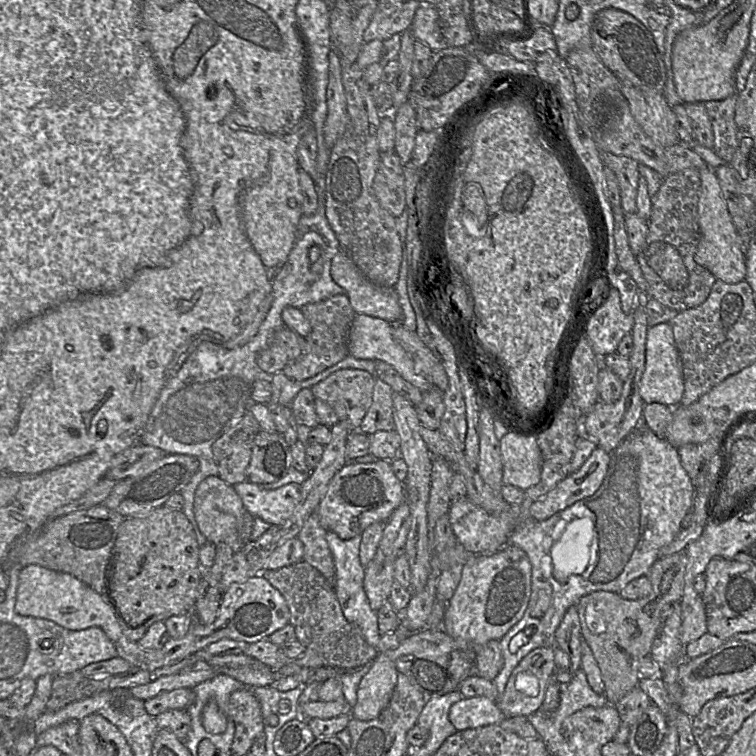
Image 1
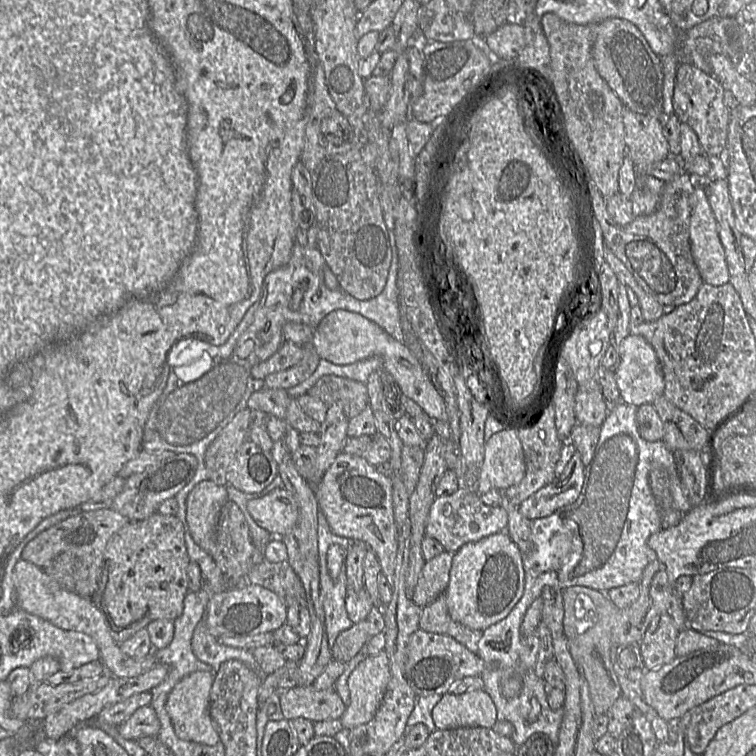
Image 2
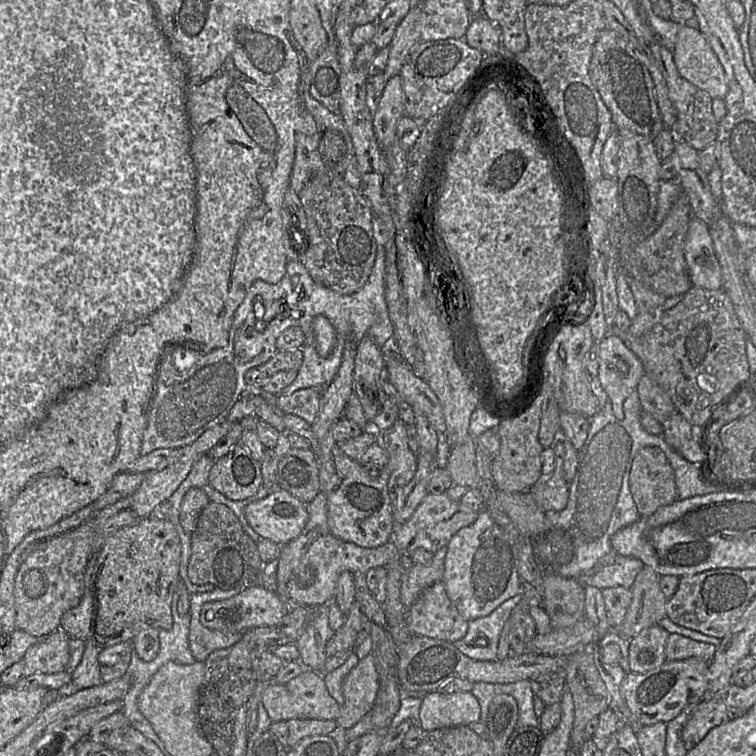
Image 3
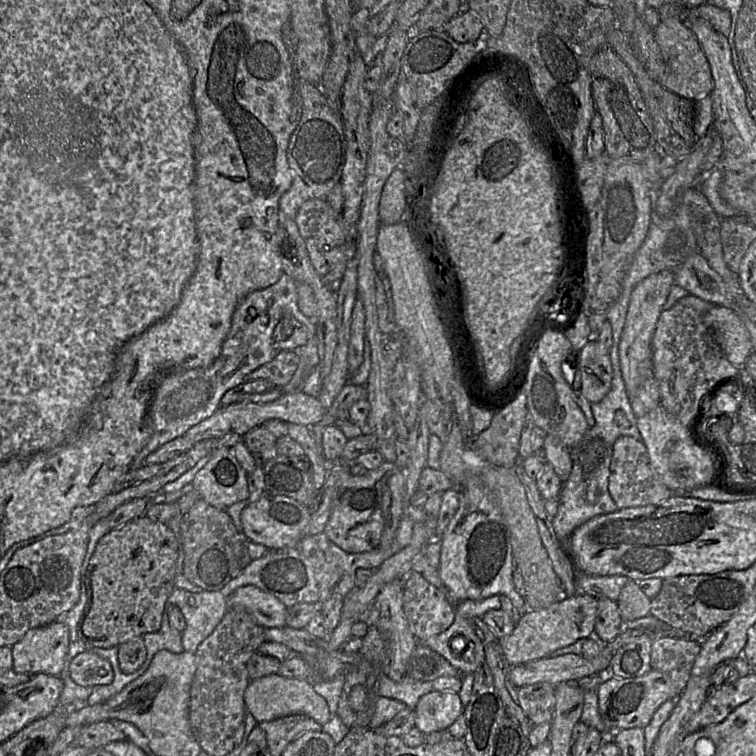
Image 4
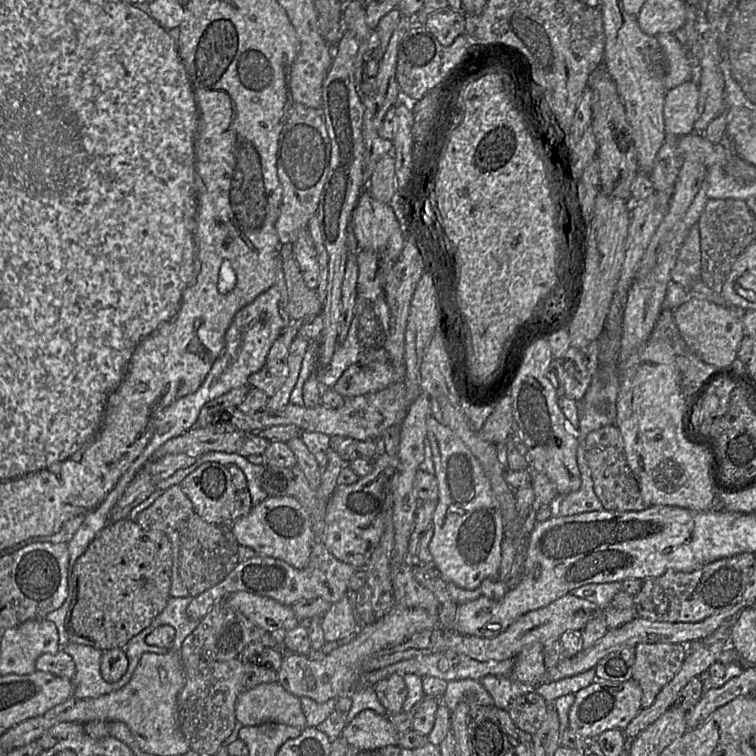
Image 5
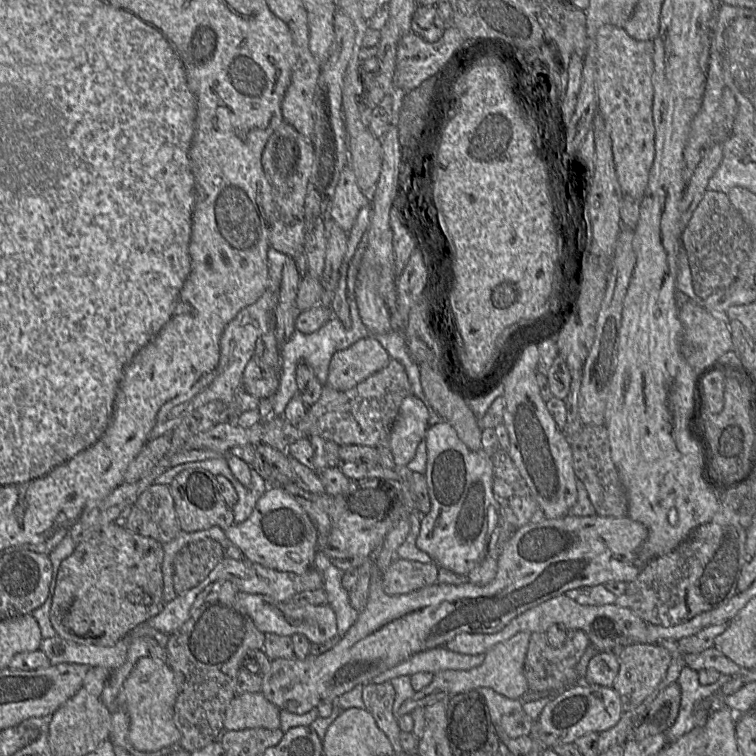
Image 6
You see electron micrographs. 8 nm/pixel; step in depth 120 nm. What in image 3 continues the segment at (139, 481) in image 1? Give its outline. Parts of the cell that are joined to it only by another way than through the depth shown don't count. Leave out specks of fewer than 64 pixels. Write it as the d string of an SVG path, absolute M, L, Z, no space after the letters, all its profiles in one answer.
M225 420L206 430L193 443L180 448L173 448L175 451L172 452L172 456L169 457L167 463L164 463L163 466L159 466L155 470L145 473L145 478L138 489L130 495L130 509L132 509L139 518L151 516L153 509L162 501L168 500L179 485L185 480L196 460L201 455L207 453L222 437L227 435L233 425L234 424Z

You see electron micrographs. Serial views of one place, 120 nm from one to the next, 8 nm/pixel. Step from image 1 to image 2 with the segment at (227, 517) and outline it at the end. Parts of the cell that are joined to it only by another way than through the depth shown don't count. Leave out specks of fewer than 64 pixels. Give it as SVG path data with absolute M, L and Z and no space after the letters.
M212 480L199 482L186 499L186 521L192 538L212 558L221 508L229 501L227 489Z

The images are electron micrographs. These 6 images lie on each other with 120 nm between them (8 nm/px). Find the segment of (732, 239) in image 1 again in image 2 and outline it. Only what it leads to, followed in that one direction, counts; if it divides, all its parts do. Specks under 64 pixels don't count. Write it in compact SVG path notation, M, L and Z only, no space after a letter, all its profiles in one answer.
M704 182L696 183L694 189L689 232L691 253L703 282L712 286L729 283L724 248Z

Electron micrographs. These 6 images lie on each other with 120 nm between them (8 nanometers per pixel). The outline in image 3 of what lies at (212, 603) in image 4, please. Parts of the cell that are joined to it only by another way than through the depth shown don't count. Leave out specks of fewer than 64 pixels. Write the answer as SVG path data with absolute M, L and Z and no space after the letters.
M248 587L190 594L189 649L196 661L204 662L215 650L231 647L241 639L242 632L222 632L205 627L200 621L204 603L231 598Z

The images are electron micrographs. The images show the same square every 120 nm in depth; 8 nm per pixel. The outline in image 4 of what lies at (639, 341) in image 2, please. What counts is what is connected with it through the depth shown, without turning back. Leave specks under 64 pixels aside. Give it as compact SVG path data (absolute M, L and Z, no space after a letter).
M588 341L579 351L576 373L570 385L573 391L581 391L590 403L602 400L611 388L612 366L609 350L596 341Z

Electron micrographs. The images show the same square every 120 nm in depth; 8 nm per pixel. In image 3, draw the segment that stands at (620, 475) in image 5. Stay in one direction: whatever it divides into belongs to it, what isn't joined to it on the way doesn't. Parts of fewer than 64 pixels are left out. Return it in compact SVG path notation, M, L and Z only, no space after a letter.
M655 447L639 450L629 473L629 488L641 517L676 500L673 470L661 450Z

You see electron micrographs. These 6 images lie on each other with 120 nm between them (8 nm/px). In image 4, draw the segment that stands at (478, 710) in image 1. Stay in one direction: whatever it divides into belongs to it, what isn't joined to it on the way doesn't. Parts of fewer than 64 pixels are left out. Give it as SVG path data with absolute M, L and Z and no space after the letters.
M432 690L420 698L413 710L415 726L425 735L446 730L463 715L464 707L458 693Z

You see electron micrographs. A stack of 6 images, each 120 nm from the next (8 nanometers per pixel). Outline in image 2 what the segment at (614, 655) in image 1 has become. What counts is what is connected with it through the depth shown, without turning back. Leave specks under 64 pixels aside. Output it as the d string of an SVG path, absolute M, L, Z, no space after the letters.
M658 559L647 565L639 583L639 597L634 603L624 609L618 608L608 598L605 592L597 589L585 586L571 586L562 589L564 612L563 634L580 678L588 687L595 715L605 714L622 693L611 659L612 646L625 646L633 643L639 644L652 619L661 613L670 613L673 604L677 604L679 594L675 592L669 583L666 567Z

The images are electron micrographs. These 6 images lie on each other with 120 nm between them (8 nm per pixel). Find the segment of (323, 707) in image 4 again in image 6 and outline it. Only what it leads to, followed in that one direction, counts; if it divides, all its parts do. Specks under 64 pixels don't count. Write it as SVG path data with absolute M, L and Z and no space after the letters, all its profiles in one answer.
M261 692L236 695L230 702L223 721L224 731L279 729L279 725L280 710Z

